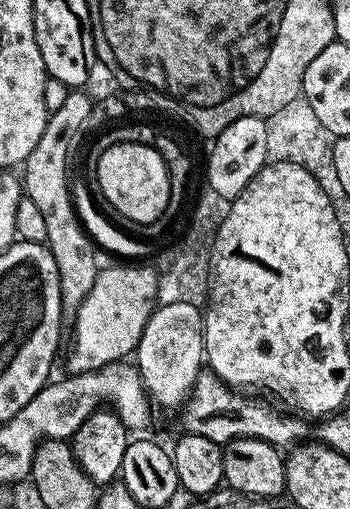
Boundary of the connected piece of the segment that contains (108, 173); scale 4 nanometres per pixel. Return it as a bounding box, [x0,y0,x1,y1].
[95,143,171,226]

